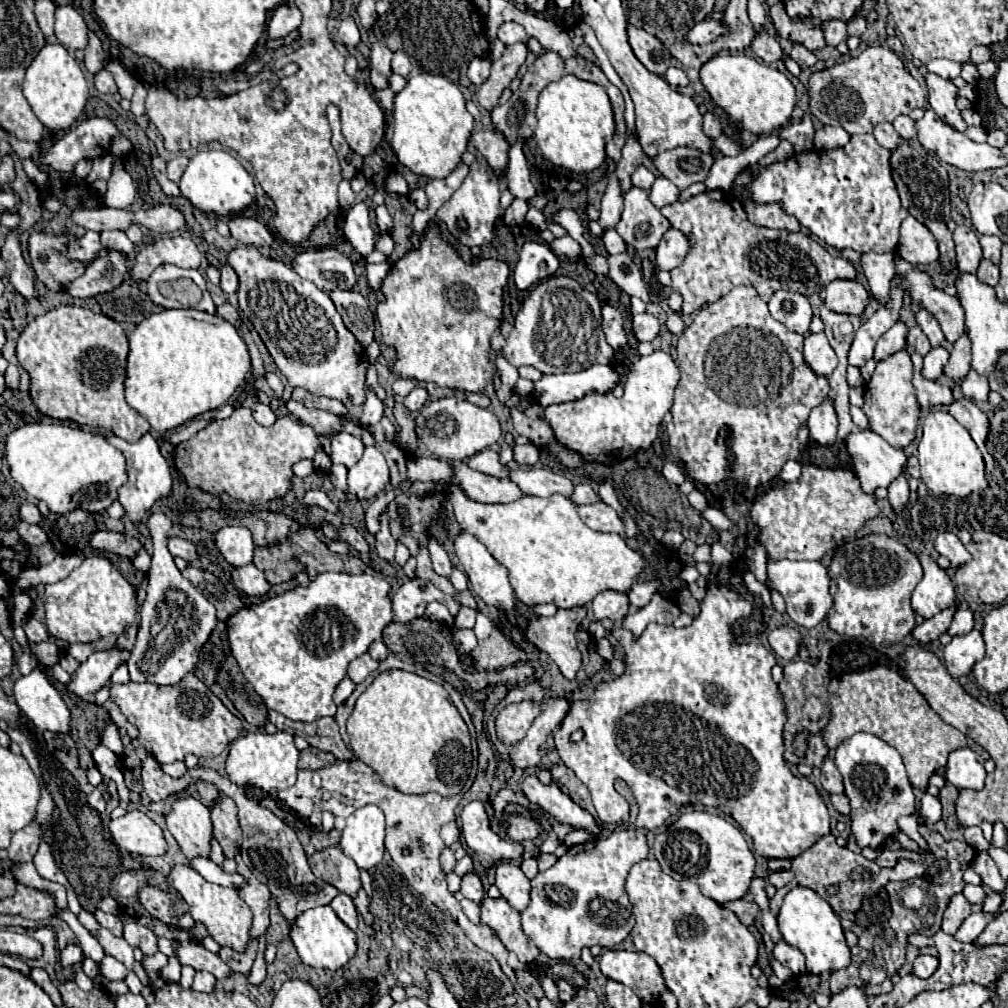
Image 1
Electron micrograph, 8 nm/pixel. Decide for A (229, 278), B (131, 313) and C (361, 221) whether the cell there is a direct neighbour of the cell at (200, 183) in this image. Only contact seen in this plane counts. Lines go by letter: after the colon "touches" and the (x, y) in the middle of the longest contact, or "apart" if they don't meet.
A: apart
B: apart
C: apart

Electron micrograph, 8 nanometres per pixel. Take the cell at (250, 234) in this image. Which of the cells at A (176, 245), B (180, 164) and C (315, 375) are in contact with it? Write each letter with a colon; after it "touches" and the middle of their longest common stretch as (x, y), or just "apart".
A: apart
B: apart
C: touches (247, 245)

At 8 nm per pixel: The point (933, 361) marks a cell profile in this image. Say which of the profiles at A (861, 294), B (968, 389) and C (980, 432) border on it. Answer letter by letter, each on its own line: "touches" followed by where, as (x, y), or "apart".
A: apart
B: apart
C: apart

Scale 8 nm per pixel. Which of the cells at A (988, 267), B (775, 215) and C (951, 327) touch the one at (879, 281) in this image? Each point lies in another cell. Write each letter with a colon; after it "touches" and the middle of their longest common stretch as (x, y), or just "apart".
A: apart
B: apart
C: touches (893, 264)

